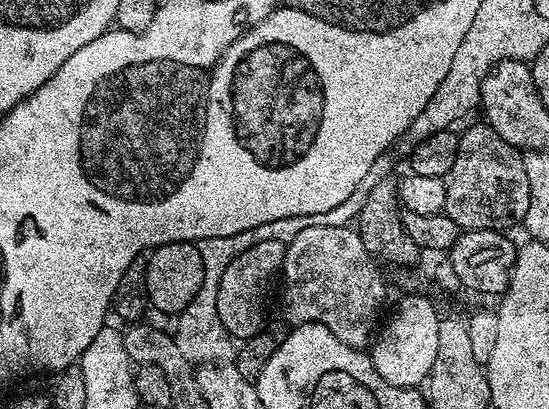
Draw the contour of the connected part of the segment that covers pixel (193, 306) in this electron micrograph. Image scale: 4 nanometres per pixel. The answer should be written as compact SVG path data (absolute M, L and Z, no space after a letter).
M391 154L379 156L377 162L373 162L373 166L369 166L369 174L365 174L365 178L361 178L361 186L357 186L357 190L353 190L353 194L349 194L349 198L345 198L345 202L341 202L341 206L337 206L333 210L325 210L325 214L277 218L277 222L262 224L253 230L245 230L241 234L233 234L225 238L205 238L198 241L197 247L201 254L205 278L201 282L201 290L197 294L197 298L193 298L193 302L189 302L189 306L184 312L178 313L179 325L173 328L173 335L177 346L181 349L181 354L185 354L185 358L191 361L192 365L199 366L204 362L222 361L226 357L223 355L227 351L227 355L232 351L232 337L228 336L225 326L221 326L221 318L217 314L217 286L221 282L221 274L225 274L225 266L229 266L229 262L233 262L233 258L237 258L237 254L249 250L249 246L253 246L257 242L266 240L289 242L293 238L297 238L297 234L301 234L301 230L305 230L309 226L348 227L358 217L361 206L365 206L365 198L369 198L369 190L373 190L373 186L377 186L382 180L388 179L392 175L391 167L394 164L395 160Z

